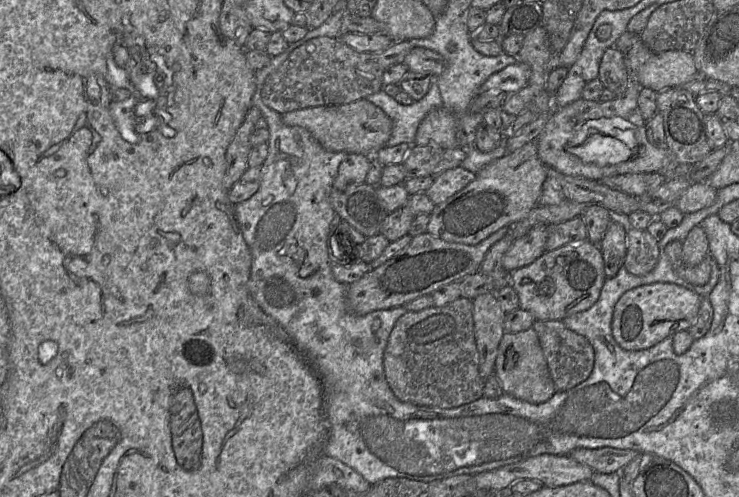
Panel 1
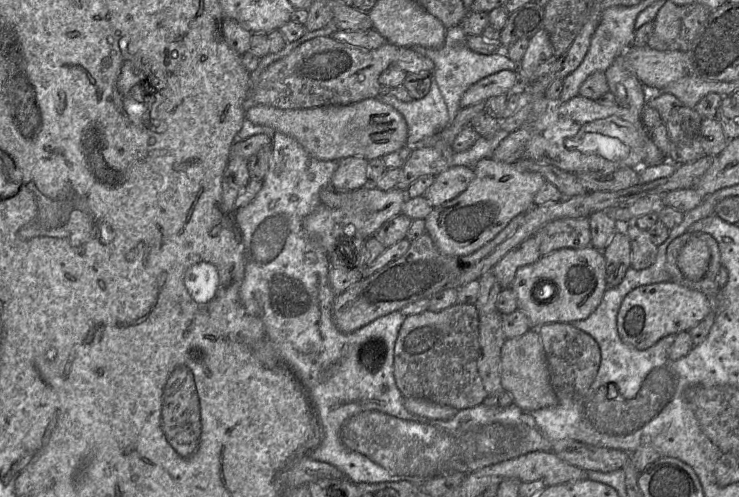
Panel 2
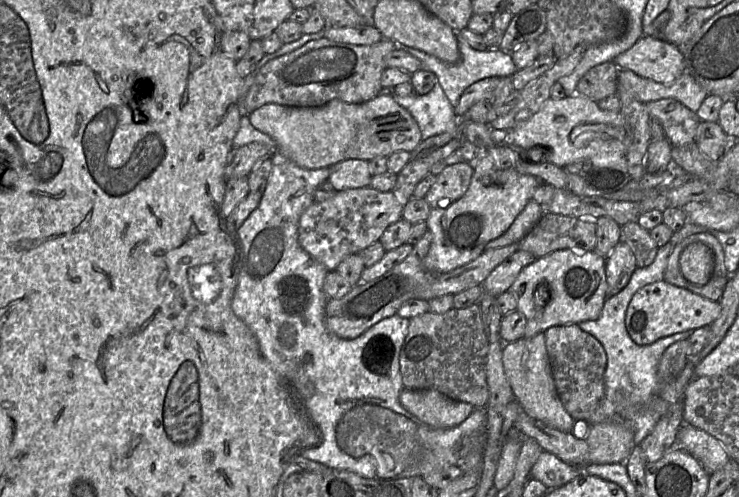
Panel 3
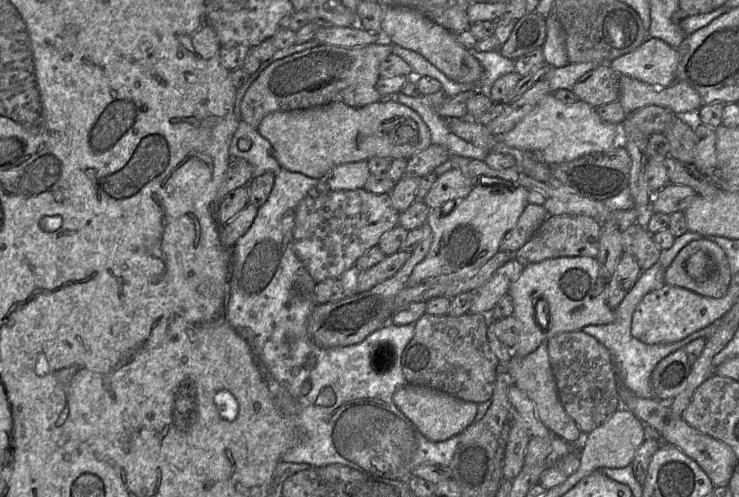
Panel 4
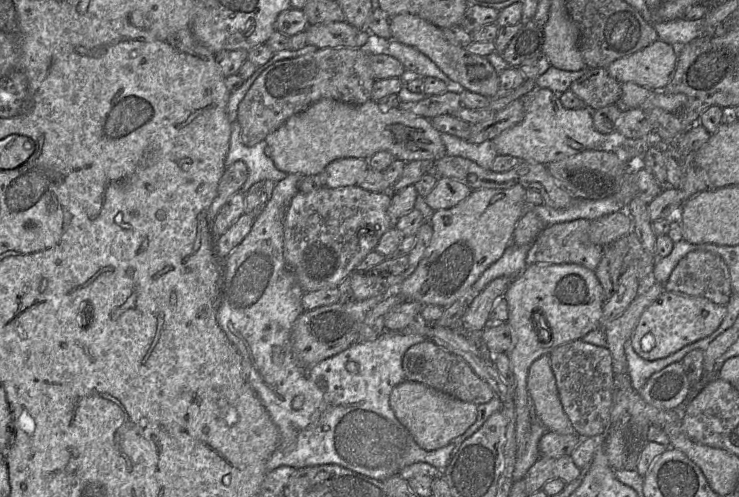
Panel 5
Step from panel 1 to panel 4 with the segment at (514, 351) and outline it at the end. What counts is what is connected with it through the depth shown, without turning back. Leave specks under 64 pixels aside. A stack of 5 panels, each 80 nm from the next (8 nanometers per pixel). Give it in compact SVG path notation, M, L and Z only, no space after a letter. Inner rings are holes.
M547 342L541 343L532 353L518 357L512 355L507 366L507 377L519 390L533 402L540 421L555 435L581 449L583 433L574 420L565 412L556 386L556 381L549 361Z

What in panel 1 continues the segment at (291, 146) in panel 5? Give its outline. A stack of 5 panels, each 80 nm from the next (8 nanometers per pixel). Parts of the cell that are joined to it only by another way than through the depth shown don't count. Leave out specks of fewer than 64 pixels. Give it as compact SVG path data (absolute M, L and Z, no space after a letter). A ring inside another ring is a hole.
M360 99L343 105L316 106L286 112L281 115L287 126L305 128L330 152L363 154L369 157L387 146L392 132L392 121L386 113L370 101Z

